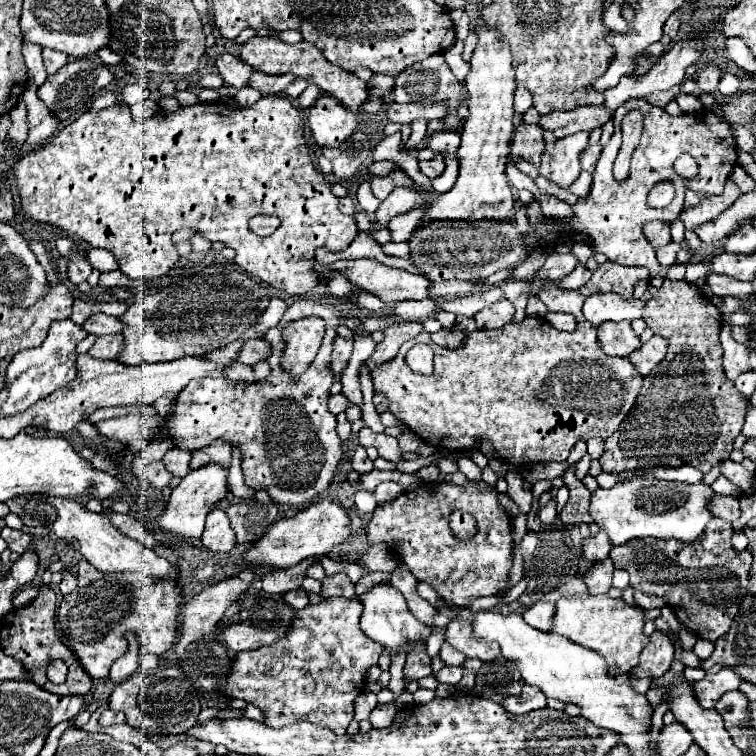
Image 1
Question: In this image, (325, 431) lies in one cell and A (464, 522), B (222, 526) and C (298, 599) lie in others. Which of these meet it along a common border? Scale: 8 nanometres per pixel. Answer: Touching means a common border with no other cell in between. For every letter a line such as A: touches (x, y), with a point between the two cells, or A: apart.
A: apart
B: apart
C: apart

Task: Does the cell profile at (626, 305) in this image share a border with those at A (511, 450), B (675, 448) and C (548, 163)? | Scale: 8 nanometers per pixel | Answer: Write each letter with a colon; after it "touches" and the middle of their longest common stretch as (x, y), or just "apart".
A: touches (595, 294)
B: touches (644, 308)
C: apart

